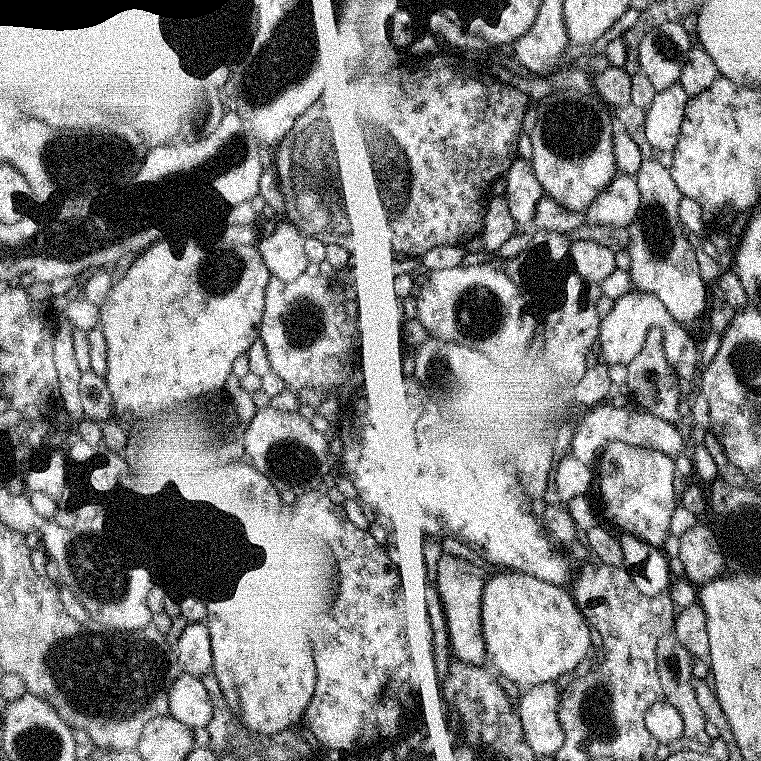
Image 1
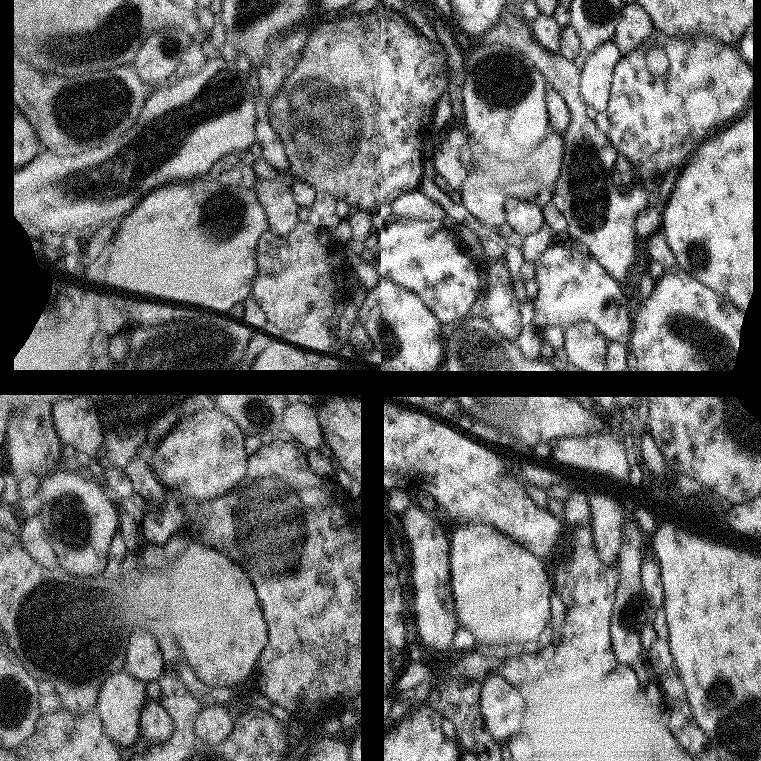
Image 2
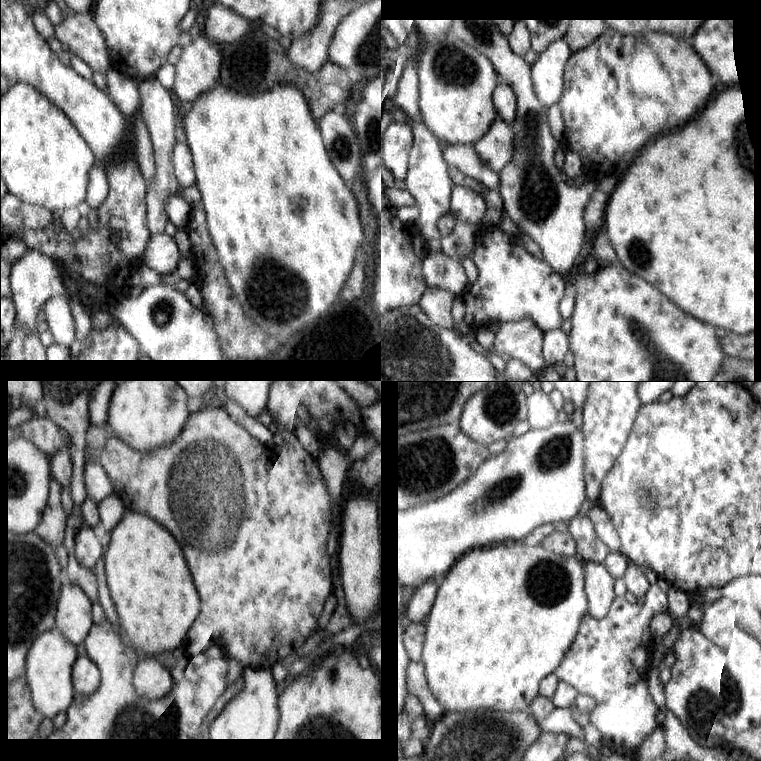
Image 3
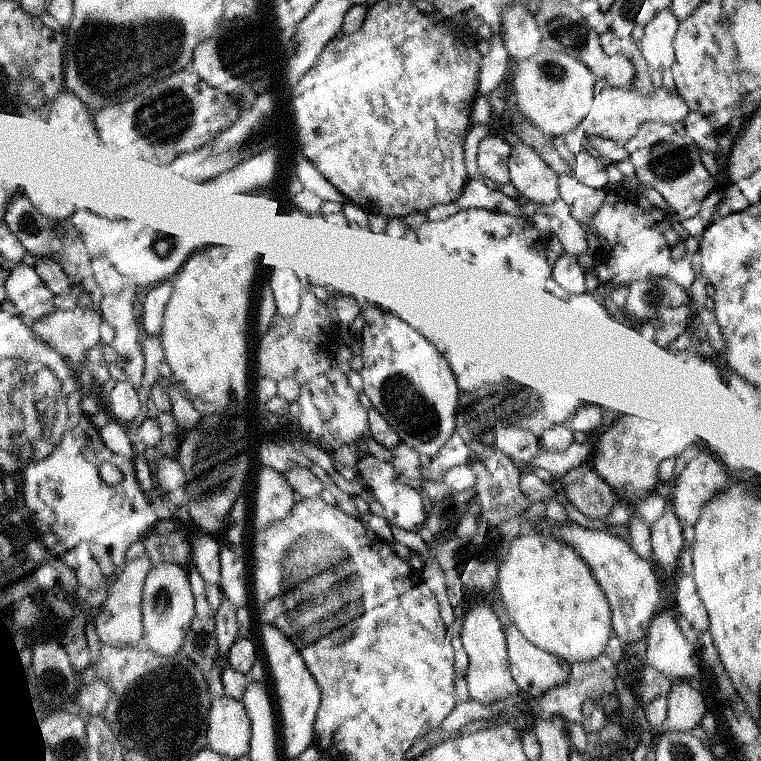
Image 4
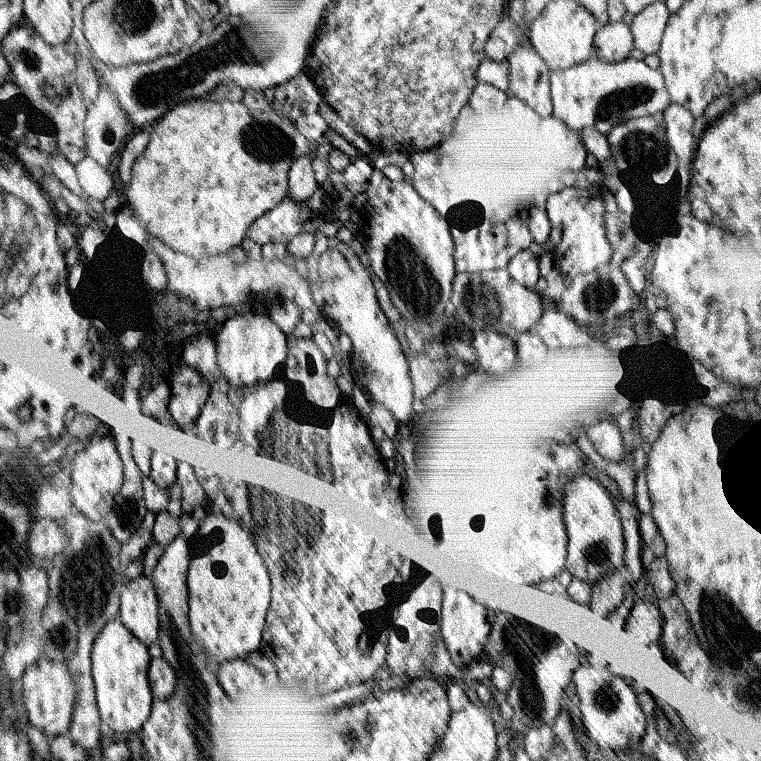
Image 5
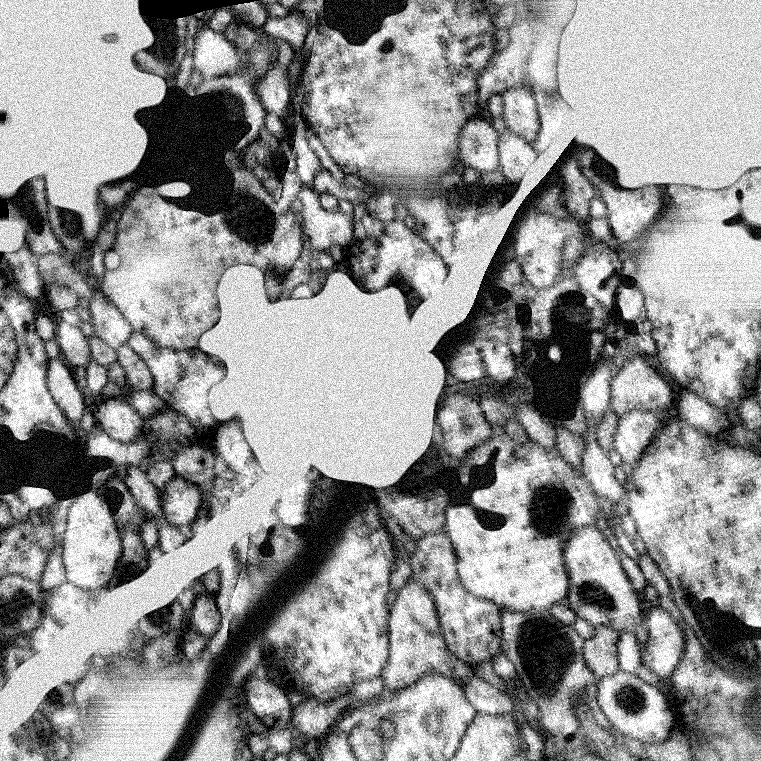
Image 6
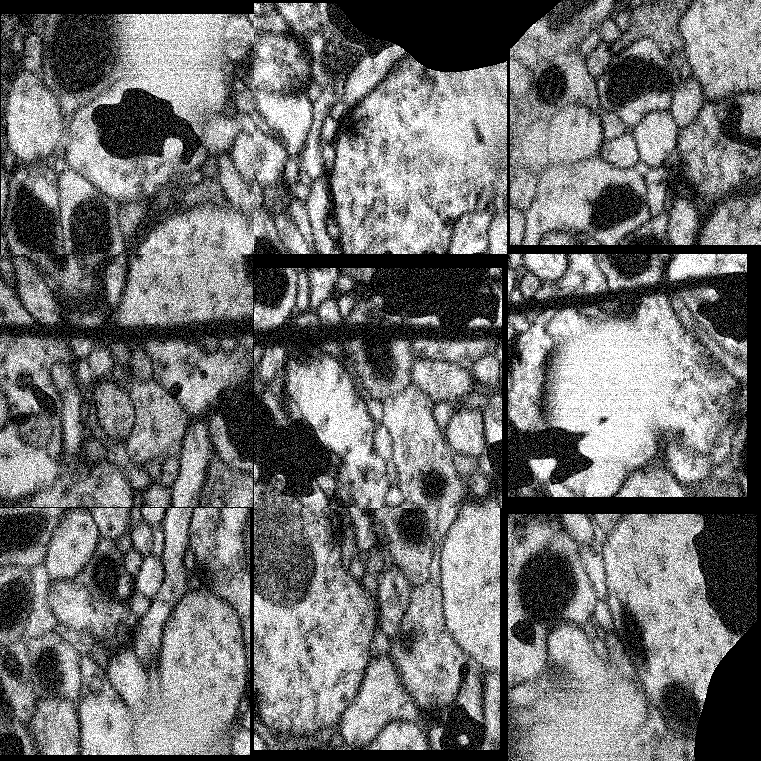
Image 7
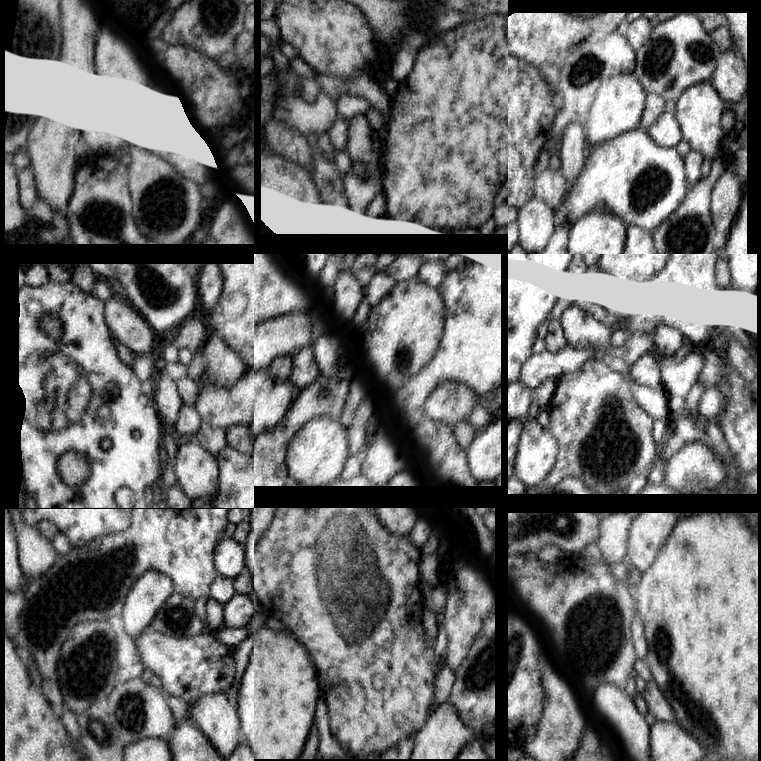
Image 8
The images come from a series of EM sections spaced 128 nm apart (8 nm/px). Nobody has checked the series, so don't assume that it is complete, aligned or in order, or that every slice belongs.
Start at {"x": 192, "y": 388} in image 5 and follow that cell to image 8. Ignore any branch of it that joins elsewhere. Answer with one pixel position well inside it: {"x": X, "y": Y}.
{"x": 230, "y": 556}

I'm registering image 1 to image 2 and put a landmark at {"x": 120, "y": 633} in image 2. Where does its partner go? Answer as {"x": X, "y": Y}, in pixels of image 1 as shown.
{"x": 162, "y": 681}

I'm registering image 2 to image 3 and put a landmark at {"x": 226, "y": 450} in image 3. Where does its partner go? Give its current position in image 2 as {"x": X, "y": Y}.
{"x": 288, "y": 480}

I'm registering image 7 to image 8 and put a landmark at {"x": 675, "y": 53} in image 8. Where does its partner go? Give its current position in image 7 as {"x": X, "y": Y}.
{"x": 638, "y": 78}

